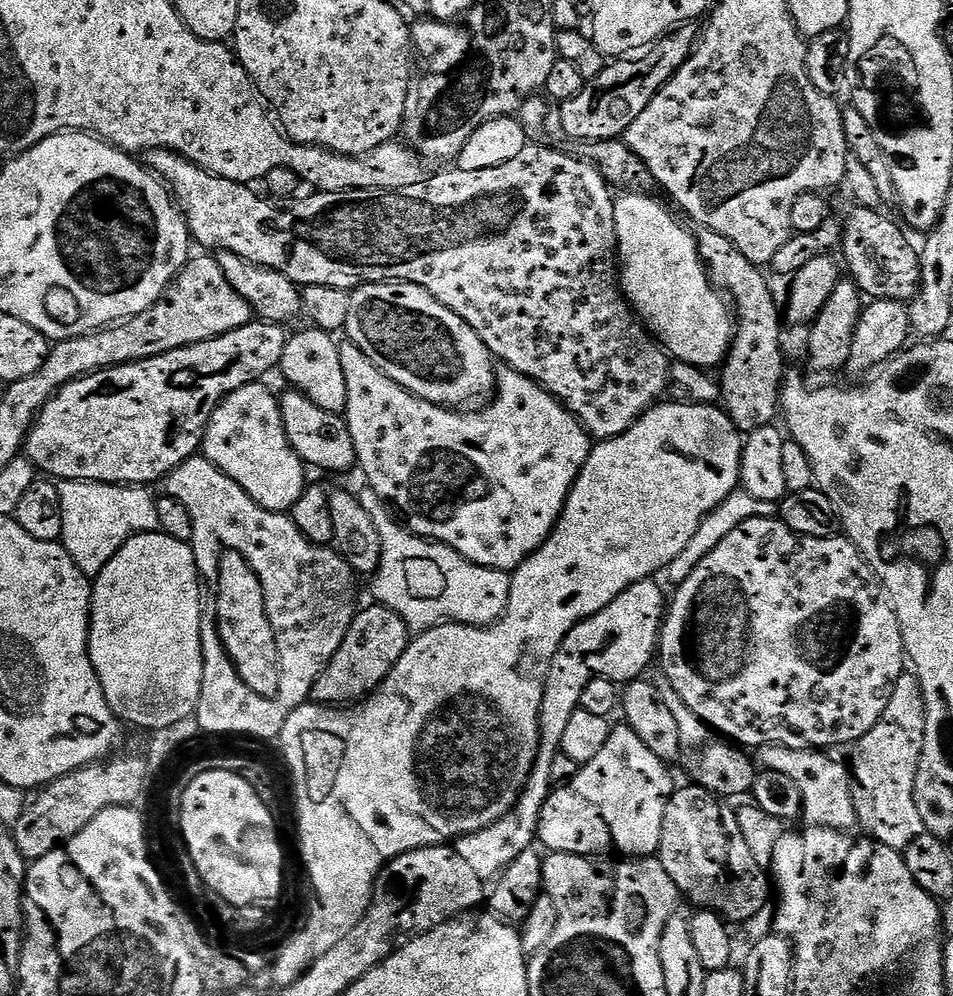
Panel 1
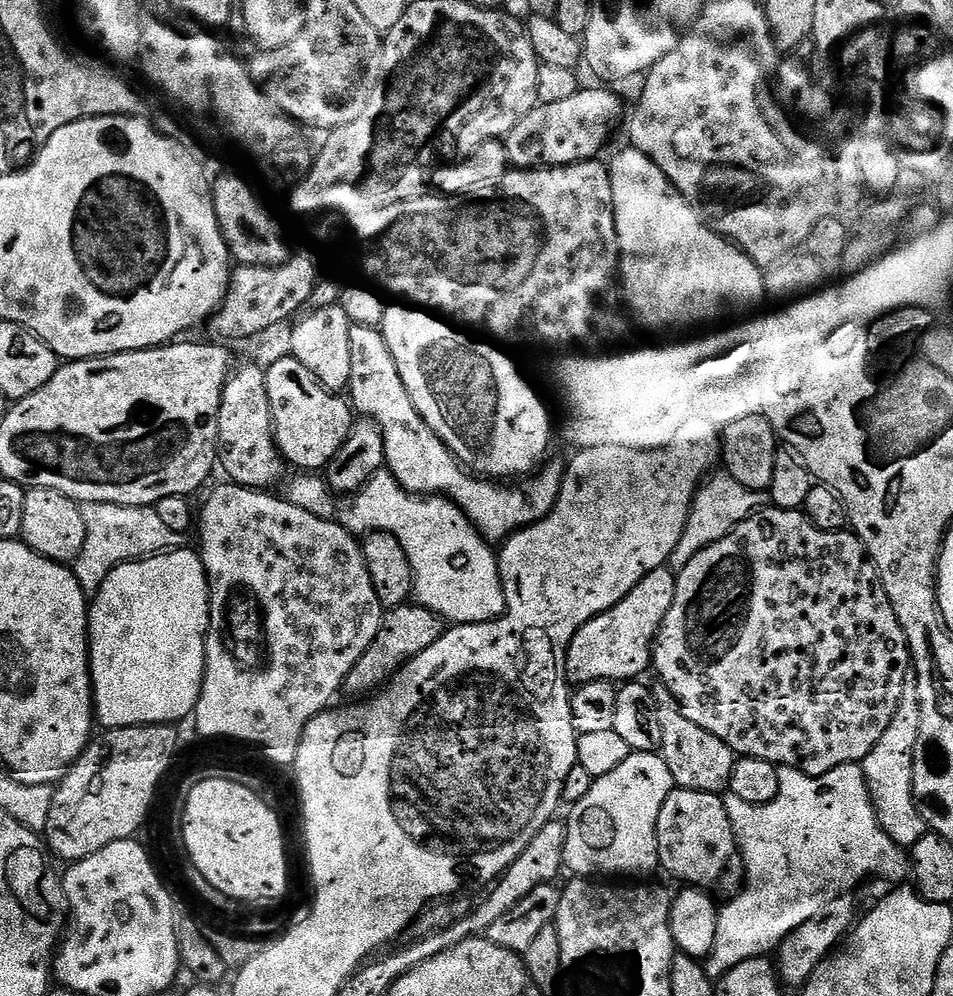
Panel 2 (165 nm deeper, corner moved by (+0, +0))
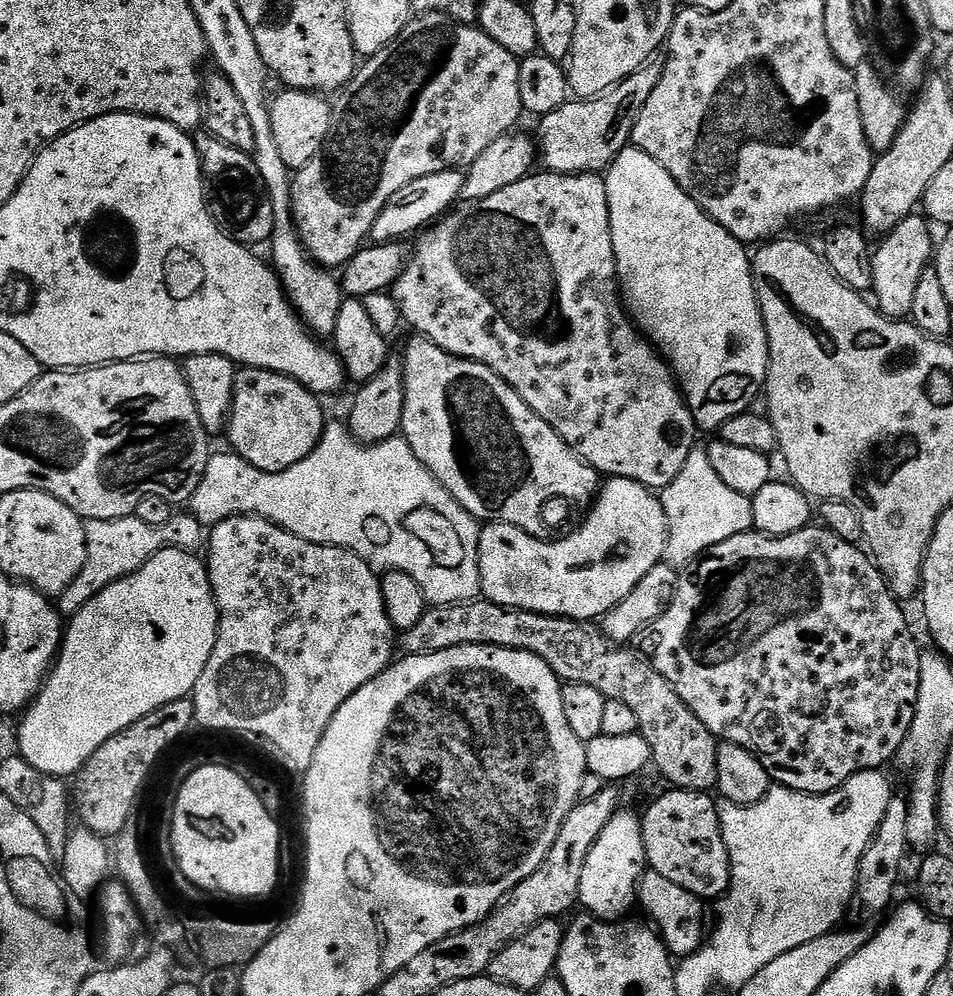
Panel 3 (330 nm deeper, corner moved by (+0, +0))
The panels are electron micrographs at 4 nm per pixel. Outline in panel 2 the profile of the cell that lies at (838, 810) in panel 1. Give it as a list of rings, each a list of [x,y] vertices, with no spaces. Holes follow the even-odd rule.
[[[843,764],[834,770],[830,770],[824,776],[808,776],[805,772],[799,772],[796,768],[780,768],[780,792],[769,804],[751,804],[742,802],[742,798],[731,794],[723,797],[726,806],[726,814],[732,823],[732,829],[736,835],[736,842],[740,845],[740,856],[744,859],[744,887],[740,893],[727,901],[728,904],[719,909],[720,917],[718,918],[718,934],[712,947],[712,952],[706,958],[706,971],[709,977],[719,978],[724,976],[734,966],[746,962],[755,956],[768,956],[775,953],[782,941],[786,939],[794,930],[800,926],[806,926],[806,922],[824,915],[826,909],[844,892],[847,888],[852,888],[859,882],[863,876],[885,876],[892,882],[904,882],[910,876],[910,856],[905,849],[899,844],[894,843],[880,824],[876,817],[876,806],[872,799],[871,791],[868,787],[868,779],[864,777],[864,769],[860,764]]]

